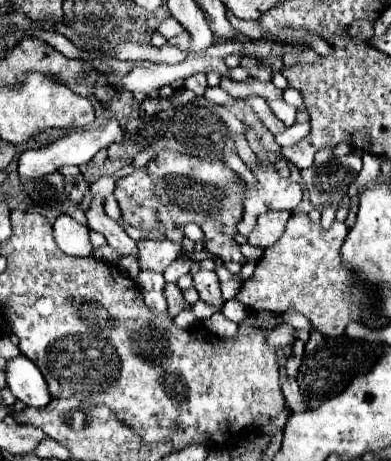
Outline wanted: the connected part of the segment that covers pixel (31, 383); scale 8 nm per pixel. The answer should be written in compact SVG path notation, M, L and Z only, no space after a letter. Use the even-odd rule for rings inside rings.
M18 355L8 361L6 379L16 399L20 399L28 407L40 409L40 407L46 407L46 403L52 399L48 391L48 383L42 377L40 369L24 355Z

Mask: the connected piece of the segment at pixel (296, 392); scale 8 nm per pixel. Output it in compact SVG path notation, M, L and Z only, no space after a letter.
M286 377L286 381L282 383L282 391L284 391L284 397L286 397L286 405L288 405L294 413L306 411L306 403L304 403L304 399L302 399L302 395L300 395L300 389L298 389L296 379Z

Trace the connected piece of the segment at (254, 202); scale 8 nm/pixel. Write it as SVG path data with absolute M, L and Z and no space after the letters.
M258 159L256 169L250 167L256 177L256 187L244 183L244 215L236 225L240 235L248 235L260 213L268 211L294 211L302 201L302 187L296 181L280 177L280 173L268 161Z

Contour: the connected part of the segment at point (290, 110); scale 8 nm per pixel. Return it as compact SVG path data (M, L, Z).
M280 99L280 101L270 101L268 107L272 109L272 113L274 113L286 127L290 127L290 125L296 123L296 107L288 105L284 99Z

